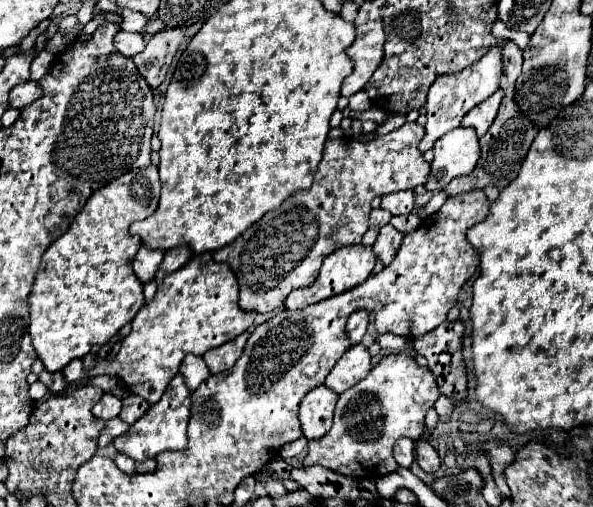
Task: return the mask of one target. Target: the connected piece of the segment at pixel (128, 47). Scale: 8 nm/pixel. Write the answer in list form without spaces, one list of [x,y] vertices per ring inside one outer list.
[[[118,32],[114,36],[114,48],[126,58],[132,58],[136,52],[142,52],[144,46],[146,46],[144,38],[138,32],[134,32],[134,34],[132,32]]]

